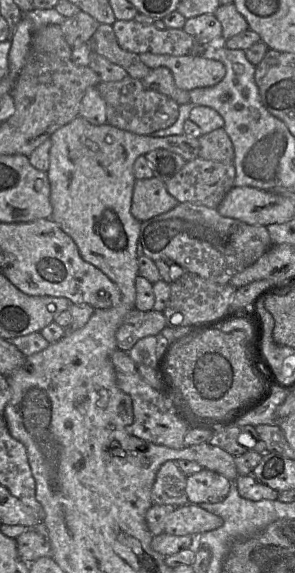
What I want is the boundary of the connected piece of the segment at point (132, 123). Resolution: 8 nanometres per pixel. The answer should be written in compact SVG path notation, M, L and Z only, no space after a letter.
M127 76L120 81L100 82L97 89L106 105L107 123L119 129L139 135L151 135L170 127L178 117L179 104L166 95L145 88L140 79Z

